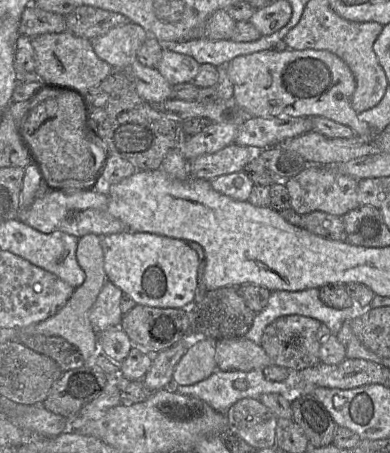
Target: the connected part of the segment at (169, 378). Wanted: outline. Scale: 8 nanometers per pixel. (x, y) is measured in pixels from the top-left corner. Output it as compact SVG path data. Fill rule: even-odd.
M189 330L181 341L153 355L151 367L143 379L144 385L153 392L170 387L173 383L174 369L194 339Z

